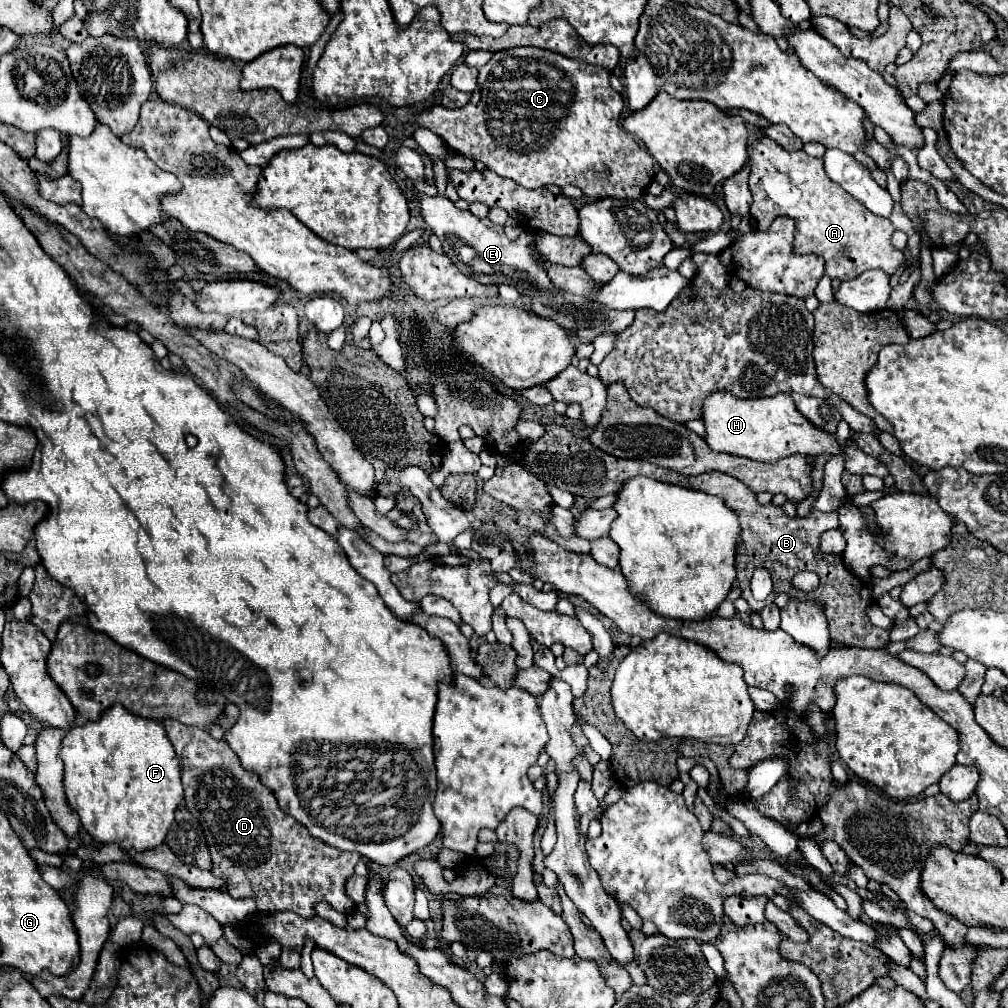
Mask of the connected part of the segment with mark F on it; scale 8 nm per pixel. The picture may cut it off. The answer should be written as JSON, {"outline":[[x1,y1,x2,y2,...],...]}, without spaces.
{"outline":[[113,705,97,721,75,725,61,741,59,759,65,765,63,787,71,809,81,817,85,831,99,843,117,843,121,849,147,851,163,843,175,809,183,801,179,779,179,759,165,733,163,723,129,713,123,705]]}

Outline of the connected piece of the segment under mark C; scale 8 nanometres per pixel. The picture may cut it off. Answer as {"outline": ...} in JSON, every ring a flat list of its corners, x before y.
{"outline":[[513,47,493,53,491,61,479,69,477,89,465,107,443,113,443,105,435,105,411,117,409,123,413,127,433,131,451,151,473,161,481,161,493,173,513,179,527,189,575,185,593,199,641,199,649,183,655,179,659,165,637,143,637,139,621,127,625,101,611,87,611,75,613,73,609,69,601,69,547,49]]}

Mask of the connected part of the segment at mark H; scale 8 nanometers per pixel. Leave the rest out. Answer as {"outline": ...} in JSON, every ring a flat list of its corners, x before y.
{"outline":[[713,393,707,397,703,407,703,423,705,423,705,441,713,451,747,457,753,461,779,461,783,457,801,453,801,455,843,455,845,457,845,469,855,475,875,475,875,477,887,477,889,471,885,465,881,465,875,457,869,457,857,449,857,445,847,439,845,445,839,445,833,433,825,433,823,429,817,429,805,421,805,417,797,411,793,405,791,395,779,393,775,397,765,399,737,399,731,393]]}

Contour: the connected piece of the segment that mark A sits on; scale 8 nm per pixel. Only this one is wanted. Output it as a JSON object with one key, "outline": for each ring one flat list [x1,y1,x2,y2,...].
{"outline":[[761,137,751,145,749,165,749,191,753,195,751,217,757,229,769,229,771,221,779,215,795,219,797,235,793,251,821,255,825,259,825,273,831,279,849,281,869,269,895,275,905,263,903,251,891,245,891,235,895,231,891,221,877,217,853,195,833,183,823,169,823,159,809,157,805,151,789,153,771,139]]}

